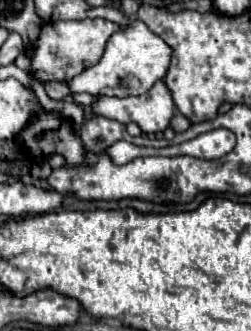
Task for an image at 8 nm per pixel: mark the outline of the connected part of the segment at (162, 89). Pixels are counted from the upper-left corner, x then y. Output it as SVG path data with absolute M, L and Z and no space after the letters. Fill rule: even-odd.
M156 82L146 94L136 98L98 96L92 104L92 114L118 120L122 124L136 122L142 132L164 132L176 112L172 96L164 82Z

